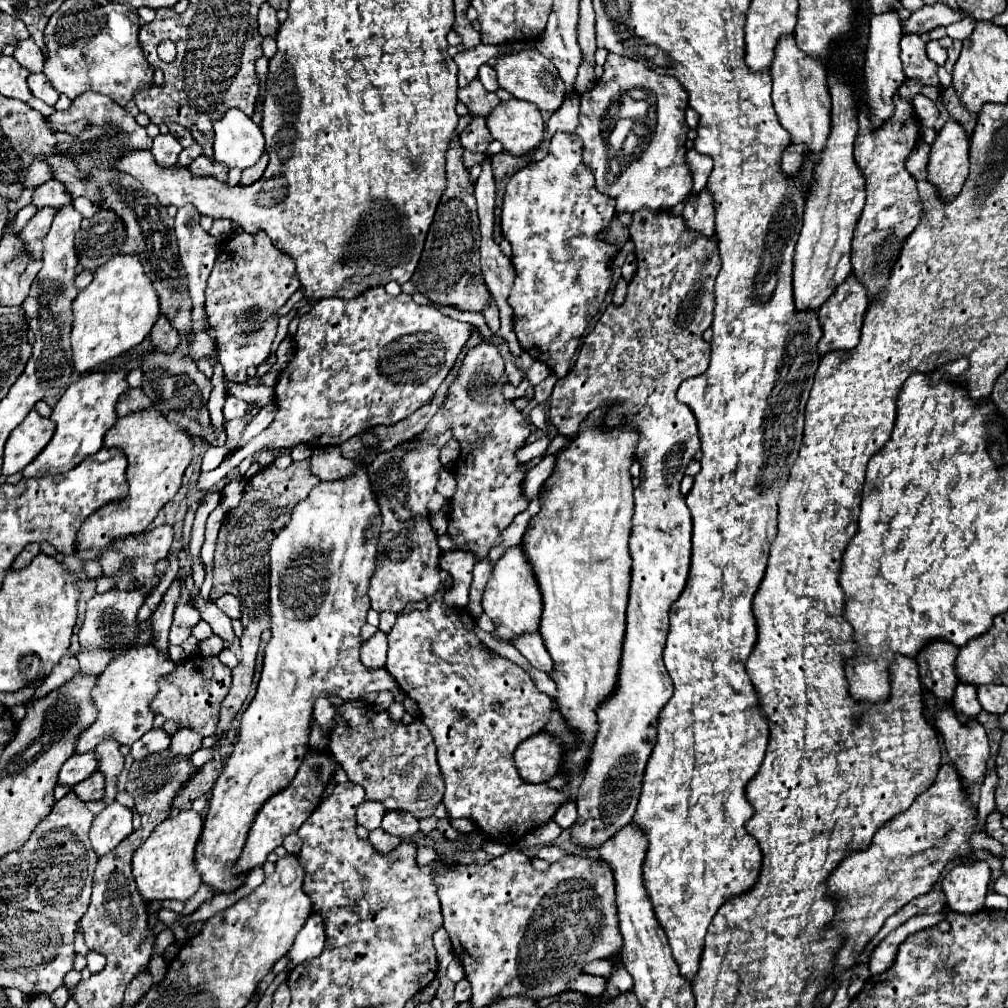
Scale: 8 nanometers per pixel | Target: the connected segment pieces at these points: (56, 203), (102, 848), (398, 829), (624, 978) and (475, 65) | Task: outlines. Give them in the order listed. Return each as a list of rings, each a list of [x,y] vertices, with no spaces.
[[[46,181],[42,185],[38,185],[34,189],[34,195],[32,195],[32,205],[36,209],[44,209],[44,207],[60,207],[60,205],[66,205],[66,203],[72,203],[70,195],[64,191],[64,185],[60,181]]]
[[[118,801],[106,805],[92,821],[90,841],[92,849],[100,855],[112,851],[122,839],[132,833],[132,811]]]
[[[386,811],[382,819],[382,829],[394,837],[414,837],[418,833],[418,819],[406,811]]]
[[[624,967],[616,969],[616,971],[608,977],[608,981],[610,981],[610,983],[608,983],[608,991],[606,991],[604,999],[616,997],[616,995],[626,993],[626,991],[632,989],[632,977],[630,977],[630,973],[628,973]]]
[[[480,43],[474,49],[460,51],[454,55],[454,61],[458,65],[458,87],[466,87],[476,75],[478,69],[498,57],[498,47],[496,45],[484,45]]]

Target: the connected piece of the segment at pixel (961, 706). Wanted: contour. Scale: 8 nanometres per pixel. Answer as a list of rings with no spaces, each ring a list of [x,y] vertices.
[[[958,683],[954,697],[952,697],[952,705],[956,709],[956,715],[960,715],[960,721],[978,717],[978,713],[982,711],[982,707],[976,699],[976,687],[972,687],[968,683]]]

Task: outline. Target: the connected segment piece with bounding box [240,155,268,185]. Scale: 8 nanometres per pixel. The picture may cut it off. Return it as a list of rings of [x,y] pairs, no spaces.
[[[262,155],[262,159],[254,165],[254,167],[248,167],[242,171],[242,179],[240,179],[240,185],[250,185],[254,181],[258,181],[266,169],[266,163],[268,163],[268,155]]]

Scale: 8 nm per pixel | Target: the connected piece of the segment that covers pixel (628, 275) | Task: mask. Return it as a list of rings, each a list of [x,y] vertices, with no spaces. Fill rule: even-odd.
[[[631,252],[628,254],[625,263],[622,266],[622,277],[626,279],[626,282],[629,283],[636,273],[637,261],[636,255]]]

